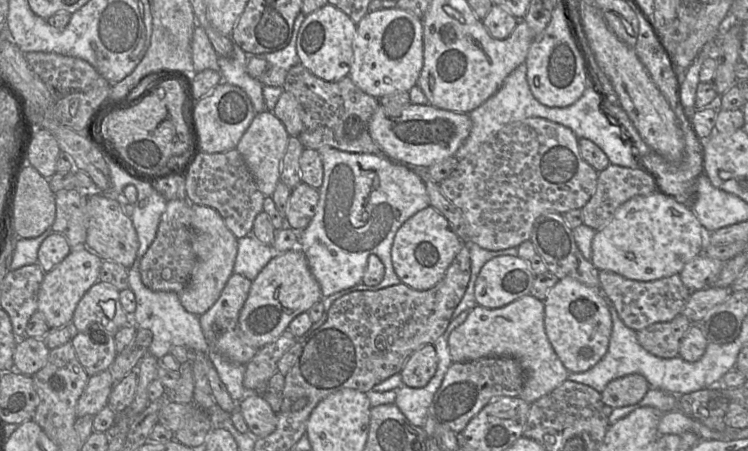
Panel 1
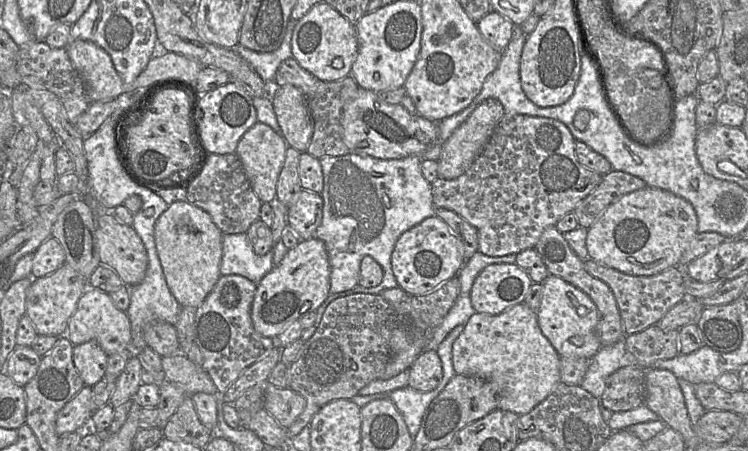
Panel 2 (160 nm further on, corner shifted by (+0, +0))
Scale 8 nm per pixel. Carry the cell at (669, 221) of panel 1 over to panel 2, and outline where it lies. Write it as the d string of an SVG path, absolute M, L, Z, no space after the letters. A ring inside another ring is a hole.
M646 186L609 205L587 229L588 257L628 275L655 275L669 267L679 267L681 257L698 234L697 227L697 215L689 201Z

